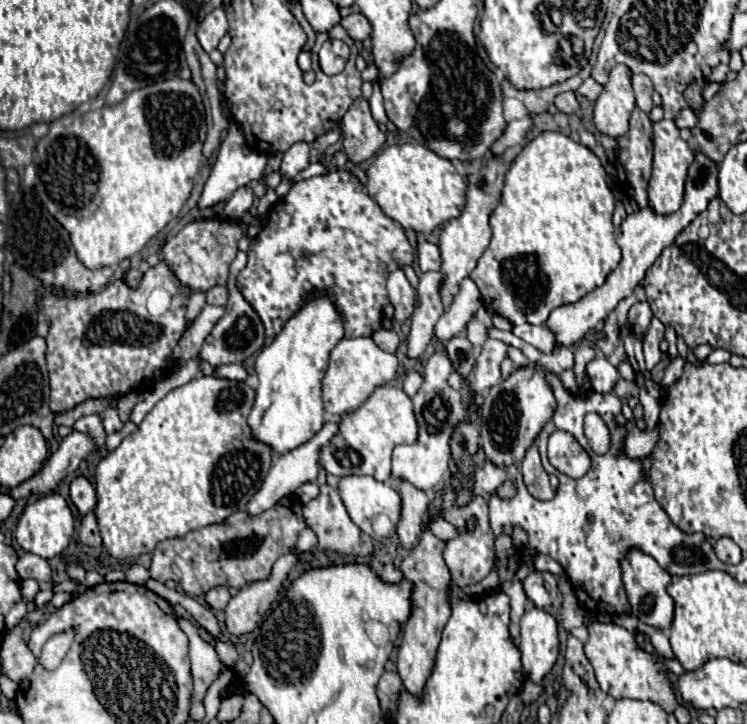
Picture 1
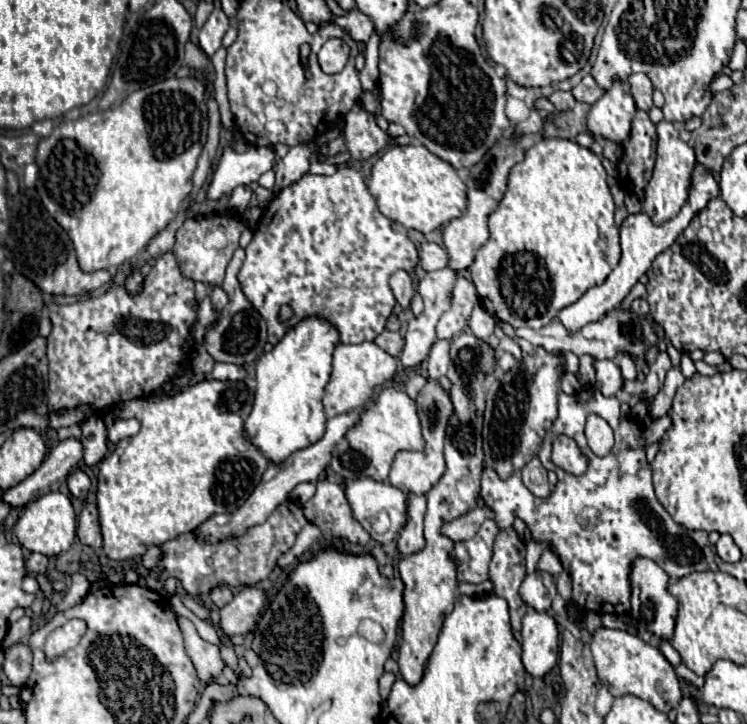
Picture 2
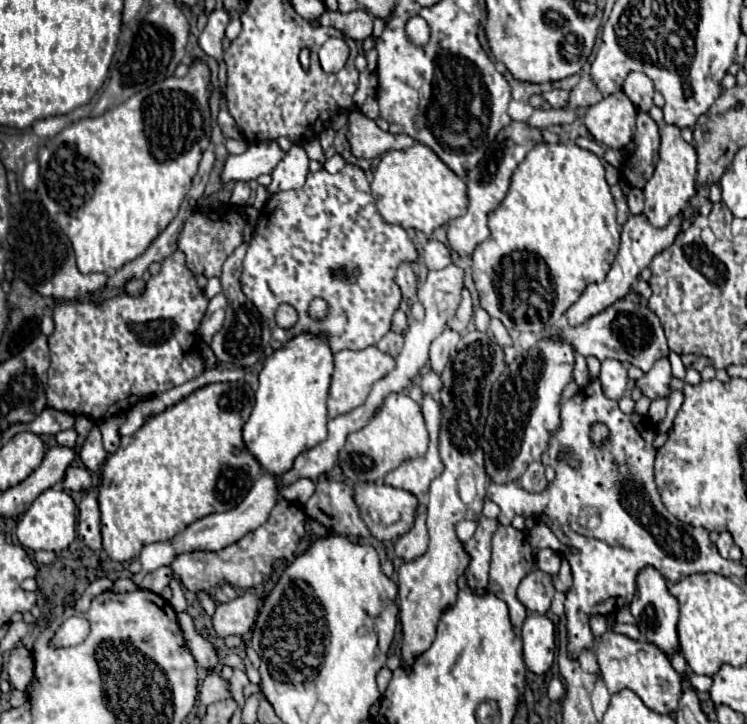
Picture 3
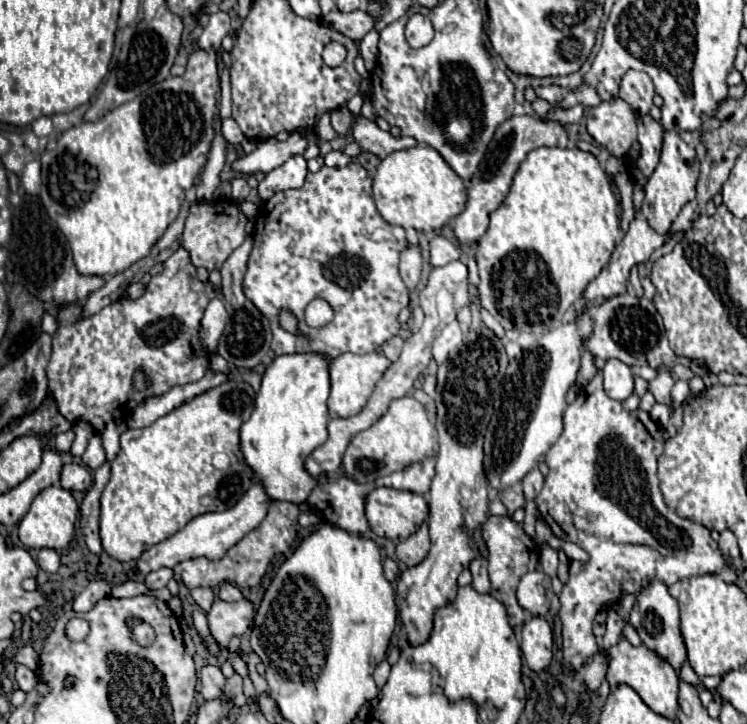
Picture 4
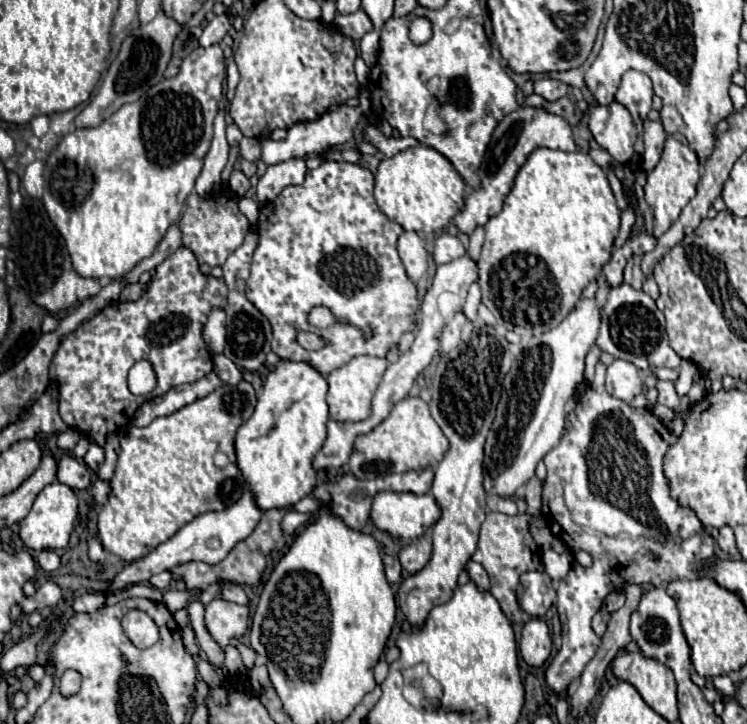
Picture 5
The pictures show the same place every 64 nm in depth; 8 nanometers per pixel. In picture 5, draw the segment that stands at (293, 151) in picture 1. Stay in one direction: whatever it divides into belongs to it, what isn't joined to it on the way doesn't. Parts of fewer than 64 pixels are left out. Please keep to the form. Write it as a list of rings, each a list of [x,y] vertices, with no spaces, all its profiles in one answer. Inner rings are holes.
[[[290,158],[276,166],[268,166],[266,174],[258,180],[256,196],[262,204],[272,202],[286,186],[298,186],[304,182],[306,164],[302,158]]]

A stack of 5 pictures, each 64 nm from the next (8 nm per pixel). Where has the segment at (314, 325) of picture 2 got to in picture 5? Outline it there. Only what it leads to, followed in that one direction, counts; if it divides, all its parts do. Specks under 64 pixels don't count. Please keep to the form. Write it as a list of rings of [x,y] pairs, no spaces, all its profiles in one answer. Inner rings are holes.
[[[280,360],[266,376],[256,410],[236,434],[238,466],[260,510],[294,506],[316,486],[312,458],[326,438],[328,382],[308,362]]]

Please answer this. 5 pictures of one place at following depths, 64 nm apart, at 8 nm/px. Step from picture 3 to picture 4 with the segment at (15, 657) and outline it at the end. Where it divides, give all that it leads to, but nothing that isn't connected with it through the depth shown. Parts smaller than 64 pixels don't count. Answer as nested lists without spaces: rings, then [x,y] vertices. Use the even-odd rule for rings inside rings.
[[[18,664],[18,666],[16,666],[14,680],[18,682],[18,688],[20,688],[20,690],[24,690],[24,692],[30,692],[30,690],[36,686],[34,670],[30,670],[28,666],[22,666],[22,664]]]

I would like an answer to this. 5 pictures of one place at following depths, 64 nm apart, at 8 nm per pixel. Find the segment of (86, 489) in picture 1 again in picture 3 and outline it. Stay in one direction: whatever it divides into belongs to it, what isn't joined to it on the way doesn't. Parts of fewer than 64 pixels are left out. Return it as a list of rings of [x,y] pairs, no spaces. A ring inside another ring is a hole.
[[[70,466],[66,470],[66,476],[64,476],[62,484],[64,484],[64,488],[70,488],[72,492],[82,492],[82,490],[92,486],[92,480],[90,480],[88,470],[78,468],[78,466]]]

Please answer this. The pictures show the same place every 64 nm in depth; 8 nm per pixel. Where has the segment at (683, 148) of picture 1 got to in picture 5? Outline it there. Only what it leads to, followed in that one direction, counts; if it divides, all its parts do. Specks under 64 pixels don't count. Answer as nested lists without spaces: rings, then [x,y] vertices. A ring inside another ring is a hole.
[[[668,136],[660,162],[648,174],[648,180],[644,186],[644,192],[646,192],[644,200],[648,208],[642,208],[642,214],[644,214],[644,228],[650,234],[660,238],[660,234],[664,234],[672,226],[672,222],[676,222],[682,208],[696,196],[698,178],[700,178],[700,162],[696,152],[690,146],[676,140],[674,136]]]

